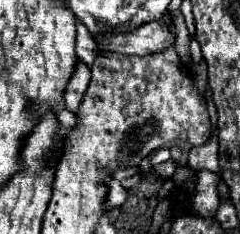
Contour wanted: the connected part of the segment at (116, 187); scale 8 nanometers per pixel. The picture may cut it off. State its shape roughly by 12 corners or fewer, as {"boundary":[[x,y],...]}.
{"boundary":[[110,181],[106,211],[120,207],[128,195],[120,181]]}

